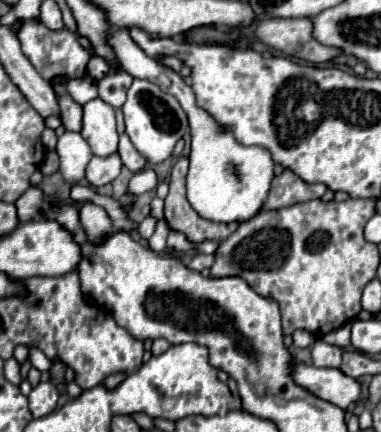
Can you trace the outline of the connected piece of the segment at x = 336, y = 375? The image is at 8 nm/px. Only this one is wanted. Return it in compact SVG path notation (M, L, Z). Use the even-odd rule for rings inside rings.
M295 362L291 366L291 378L297 386L339 408L347 408L349 402L357 402L361 396L361 384L337 368L317 368Z

